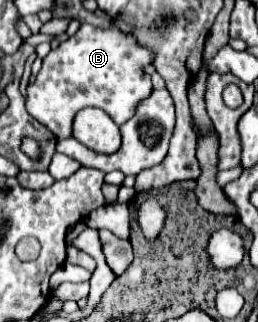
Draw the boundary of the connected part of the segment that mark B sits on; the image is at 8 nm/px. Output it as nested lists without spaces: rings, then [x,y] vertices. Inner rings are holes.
[[[82,24],[74,36],[60,42],[60,46],[42,60],[36,82],[28,86],[26,108],[42,125],[50,128],[58,140],[70,136],[76,112],[86,106],[96,106],[110,114],[116,124],[122,124],[134,114],[136,102],[148,98],[152,92],[150,76],[142,72],[142,66],[150,64],[150,60],[152,52],[140,48],[130,34]]]

